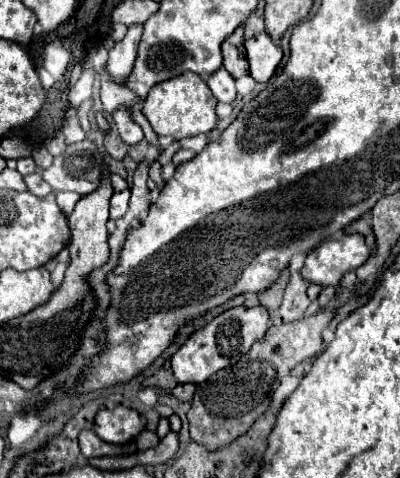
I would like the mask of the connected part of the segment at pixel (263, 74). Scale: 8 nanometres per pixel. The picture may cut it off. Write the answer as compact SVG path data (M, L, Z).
M264 32L246 40L244 46L250 64L250 76L256 82L268 82L282 60L282 48L274 44Z

